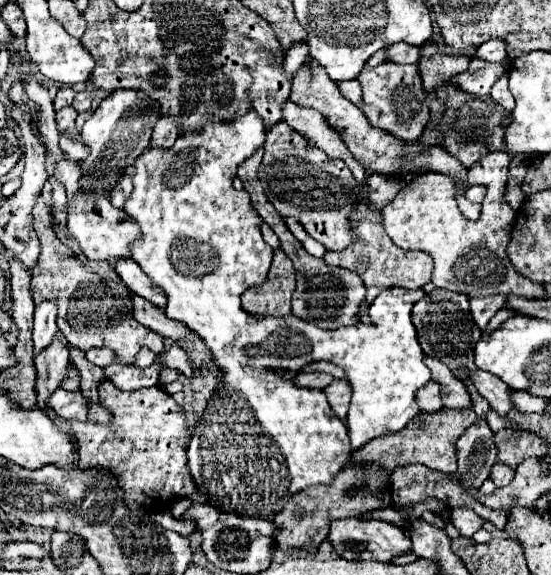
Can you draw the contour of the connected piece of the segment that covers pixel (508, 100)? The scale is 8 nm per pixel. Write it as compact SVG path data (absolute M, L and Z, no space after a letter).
M502 75L502 79L498 79L498 83L494 83L492 91L490 91L490 97L500 103L508 113L512 113L514 109L514 97L508 89L508 75Z

